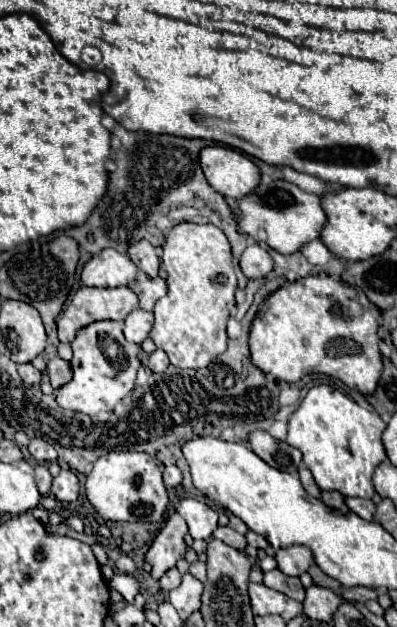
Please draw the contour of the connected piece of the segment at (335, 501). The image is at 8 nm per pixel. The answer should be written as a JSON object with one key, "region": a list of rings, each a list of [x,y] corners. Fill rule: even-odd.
{"region":[[[324,491],[322,493],[322,501],[330,507],[330,509],[340,509],[344,505],[344,497],[338,491]]]}

